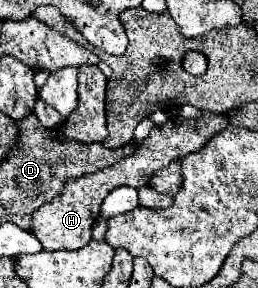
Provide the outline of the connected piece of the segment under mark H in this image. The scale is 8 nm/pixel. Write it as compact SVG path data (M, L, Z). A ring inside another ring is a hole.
M203 112L203 116L199 120L185 120L181 116L171 116L167 120L167 124L155 126L143 142L137 142L135 154L131 154L131 156L119 160L117 164L107 166L95 174L69 180L69 184L65 184L61 194L57 194L51 202L39 206L33 212L31 232L37 236L37 240L43 244L45 250L79 250L79 248L83 248L85 244L91 242L93 222L99 218L101 204L111 190L115 190L119 186L131 186L131 188L145 186L149 182L149 178L155 174L155 170L167 166L175 158L183 158L191 152L197 152L213 136L223 132L223 128L227 128L227 126L229 126L229 118L223 114Z

